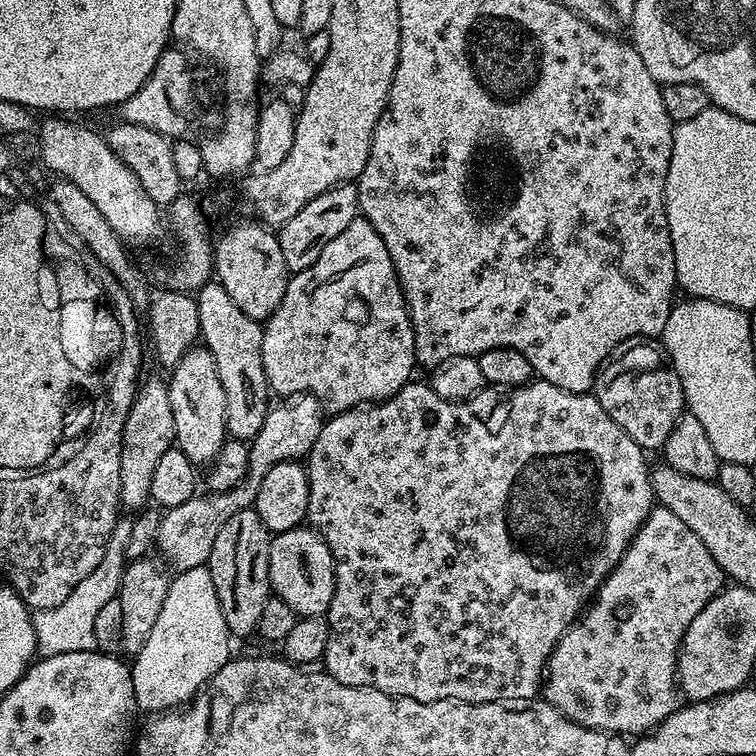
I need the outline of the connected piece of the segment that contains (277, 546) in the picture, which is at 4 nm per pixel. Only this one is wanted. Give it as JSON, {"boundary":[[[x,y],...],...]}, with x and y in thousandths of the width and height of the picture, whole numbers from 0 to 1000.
{"boundary":[[[398,696],[361,708],[357,722],[357,770],[360,771],[360,788],[378,796],[378,802],[384,802],[384,807],[389,807],[393,816],[429,815],[433,811],[444,779],[444,745],[437,733],[437,722],[431,722],[431,717],[417,698]]]}

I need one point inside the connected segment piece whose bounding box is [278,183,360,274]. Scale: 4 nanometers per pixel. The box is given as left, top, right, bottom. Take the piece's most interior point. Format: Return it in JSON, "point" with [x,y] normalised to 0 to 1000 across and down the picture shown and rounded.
{"point":[399,316]}

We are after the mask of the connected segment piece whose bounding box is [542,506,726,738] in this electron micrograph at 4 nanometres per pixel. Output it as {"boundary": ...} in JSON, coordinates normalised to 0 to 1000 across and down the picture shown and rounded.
{"boundary":[[[868,669],[860,681],[854,685],[854,690],[848,698],[841,702],[841,710],[836,713],[835,720],[825,730],[825,737],[817,743],[817,749],[811,757],[806,759],[799,767],[799,772],[792,780],[790,780],[786,792],[776,800],[775,808],[769,813],[767,819],[762,821],[761,825],[753,831],[750,839],[738,849],[738,854],[731,860],[730,869],[725,872],[725,882],[722,885],[722,898],[717,906],[717,921],[721,927],[726,931],[731,931],[735,938],[749,950],[754,950],[759,955],[765,955],[770,960],[776,963],[784,963],[792,968],[808,968],[811,971],[819,971],[827,976],[845,976],[853,971],[861,970],[864,963],[870,962],[881,948],[885,947],[888,942],[893,942],[897,935],[897,927],[894,927],[894,921],[897,922],[897,906],[894,902],[894,870],[899,866],[899,860],[905,849],[905,840],[907,833],[913,828],[913,823],[918,823],[918,817],[923,817],[923,812],[931,806],[933,802],[946,791],[952,782],[959,776],[960,763],[958,755],[950,749],[950,743],[944,743],[944,737],[940,735],[939,728],[934,728],[934,722],[929,722],[929,712],[923,712],[923,706],[918,706],[918,701],[913,701],[913,696],[907,696],[907,690],[902,690],[902,685],[896,685],[893,680],[886,680],[886,675]]]}

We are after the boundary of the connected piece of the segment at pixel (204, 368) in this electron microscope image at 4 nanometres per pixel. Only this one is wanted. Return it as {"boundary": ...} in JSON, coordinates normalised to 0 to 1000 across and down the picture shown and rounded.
{"boundary":[[[257,459],[233,480],[224,497],[228,499],[221,499],[220,507],[225,521],[225,542],[230,542],[231,591],[241,594],[246,606],[251,606],[255,614],[279,615],[302,577],[299,516],[294,516],[283,474],[274,460]]]}

